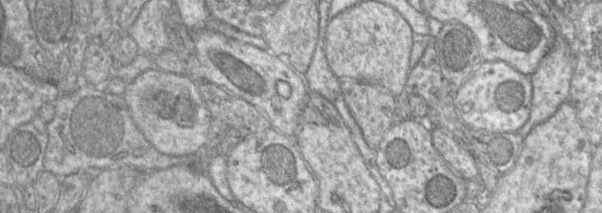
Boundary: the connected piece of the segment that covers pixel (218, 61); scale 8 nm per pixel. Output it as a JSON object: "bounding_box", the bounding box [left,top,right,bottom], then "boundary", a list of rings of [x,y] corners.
{"bounding_box":[191,29,309,138],"boundary":[[[200,29],[191,33],[202,78],[242,98],[261,111],[273,129],[294,138],[298,118],[304,109],[309,89],[304,75],[298,74],[288,62],[270,51],[228,38],[222,33]]]}

